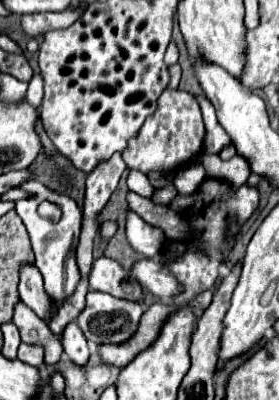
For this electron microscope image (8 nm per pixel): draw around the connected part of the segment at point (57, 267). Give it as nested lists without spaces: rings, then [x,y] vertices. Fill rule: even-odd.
[[[32,178],[28,182],[24,182],[22,186],[18,186],[20,190],[26,190],[30,196],[24,198],[24,200],[18,200],[16,202],[16,214],[22,218],[28,234],[30,234],[30,240],[32,240],[32,250],[34,250],[34,256],[36,256],[36,266],[38,270],[42,272],[44,276],[44,290],[48,294],[48,298],[52,300],[52,310],[50,310],[50,318],[46,322],[50,322],[58,308],[74,294],[78,282],[80,282],[80,270],[78,270],[78,264],[76,264],[76,248],[78,248],[78,238],[80,238],[80,226],[82,226],[82,212],[78,208],[78,204],[66,196],[66,194],[60,194],[60,192],[54,192],[50,190],[48,186],[44,186],[38,178]],[[38,200],[54,200],[60,208],[62,208],[62,218],[60,222],[50,222],[50,220],[42,220],[38,214],[36,214],[36,206],[38,206]]]

